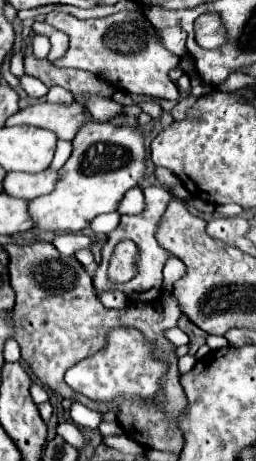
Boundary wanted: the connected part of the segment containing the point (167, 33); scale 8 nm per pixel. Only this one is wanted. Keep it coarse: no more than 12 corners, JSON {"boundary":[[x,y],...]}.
{"boundary":[[181,27],[161,29],[163,45],[183,57],[185,31]]}

